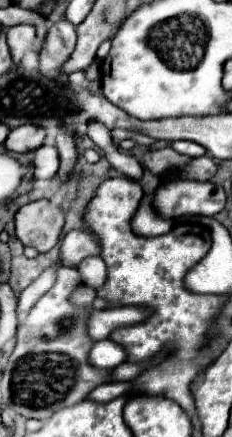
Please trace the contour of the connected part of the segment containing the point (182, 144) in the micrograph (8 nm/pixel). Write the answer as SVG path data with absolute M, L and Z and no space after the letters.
M174 141L172 147L182 153L182 155L188 155L188 157L200 157L200 155L206 155L206 149L198 143L192 143L192 141Z

